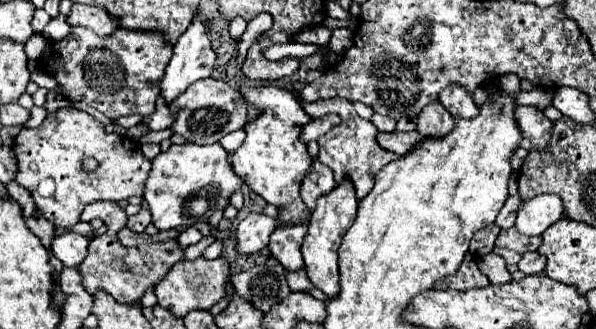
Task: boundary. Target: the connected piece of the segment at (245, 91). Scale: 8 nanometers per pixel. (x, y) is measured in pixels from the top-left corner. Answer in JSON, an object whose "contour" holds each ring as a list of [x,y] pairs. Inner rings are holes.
{"contour":[[[241,86],[239,92],[249,104],[253,104],[262,113],[243,126],[247,136],[245,136],[243,144],[231,154],[233,170],[241,178],[245,178],[247,186],[255,194],[263,196],[269,204],[281,208],[281,212],[277,216],[279,224],[309,220],[311,214],[299,196],[299,188],[301,188],[305,174],[311,168],[311,156],[307,154],[307,146],[299,140],[299,134],[303,130],[301,126],[305,126],[311,118],[303,112],[303,108],[297,104],[293,94],[285,88],[277,88],[277,86],[245,88],[245,86]]]}

